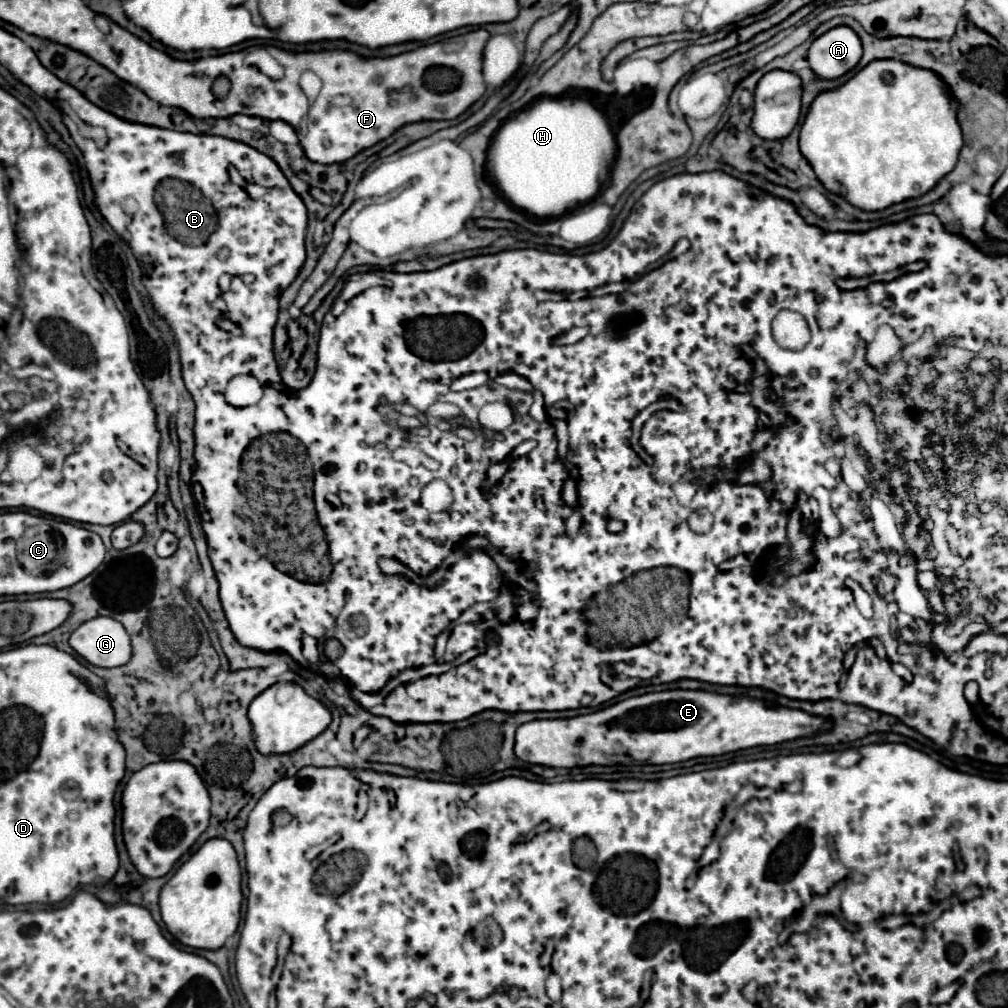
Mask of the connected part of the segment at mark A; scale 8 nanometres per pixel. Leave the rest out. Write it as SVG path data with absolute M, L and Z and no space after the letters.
M835 26L819 36L809 52L807 62L821 78L839 78L857 66L863 54L859 36L849 26Z

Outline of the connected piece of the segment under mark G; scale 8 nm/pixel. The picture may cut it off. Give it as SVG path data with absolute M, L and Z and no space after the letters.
M109 616L83 622L71 634L69 644L79 656L101 668L123 666L133 656L131 636L121 622Z

